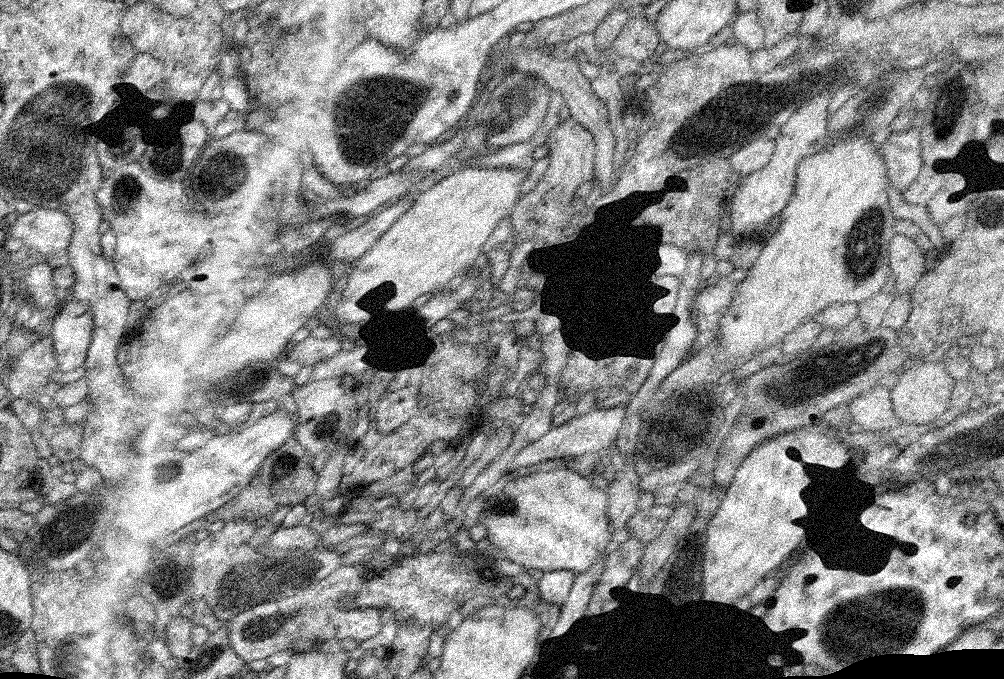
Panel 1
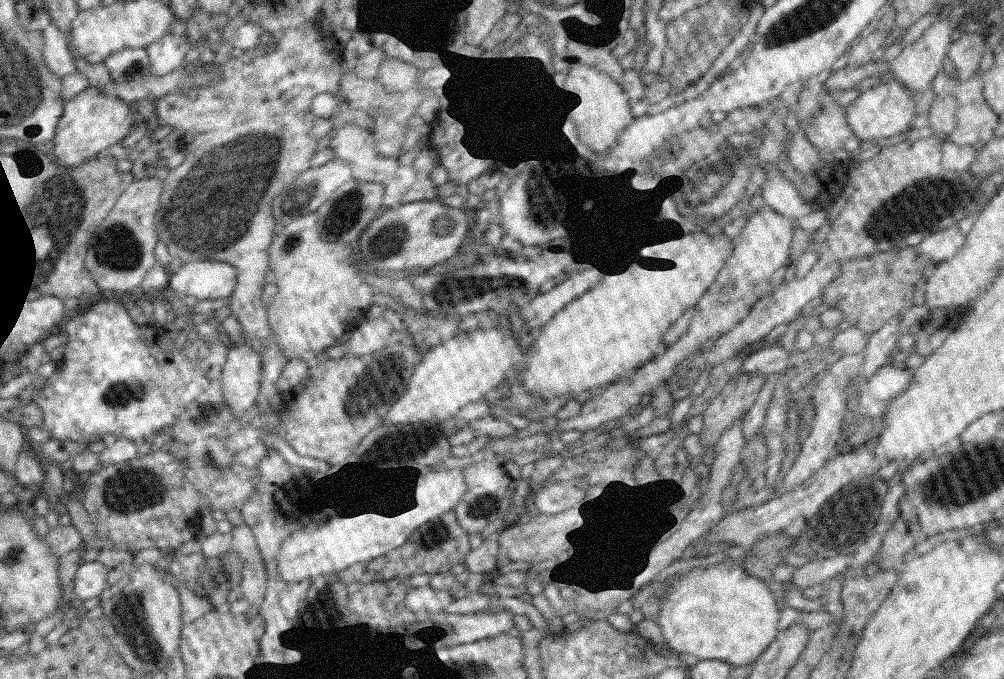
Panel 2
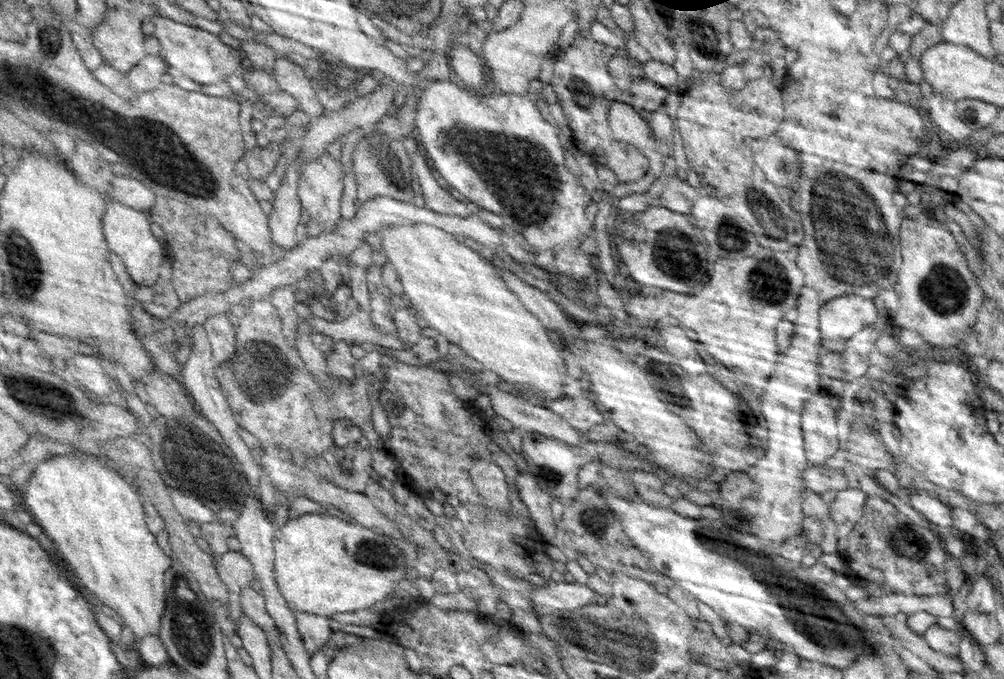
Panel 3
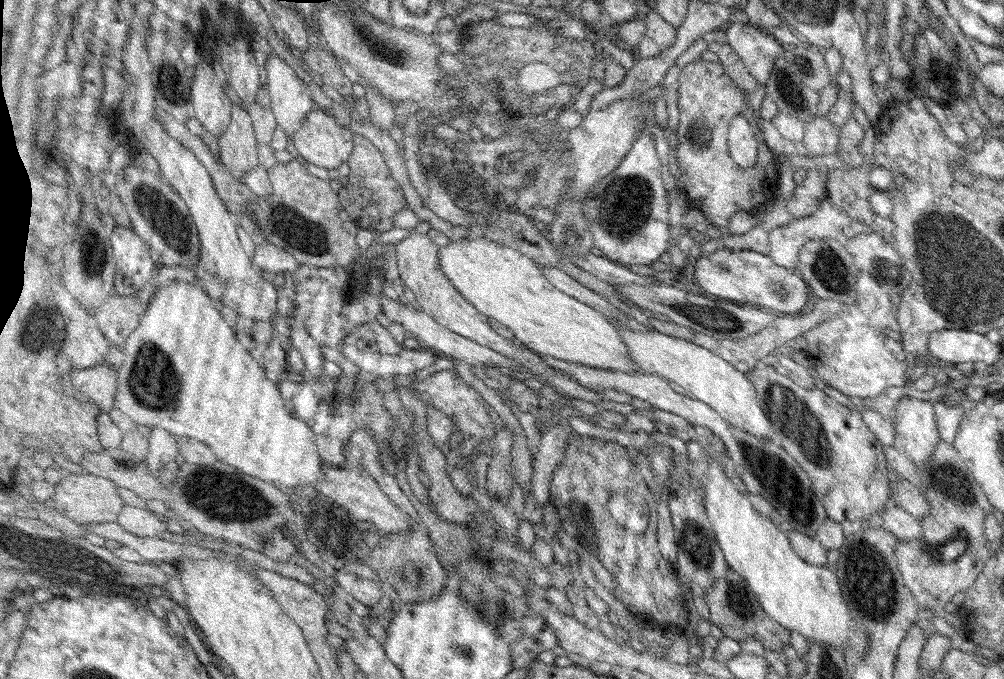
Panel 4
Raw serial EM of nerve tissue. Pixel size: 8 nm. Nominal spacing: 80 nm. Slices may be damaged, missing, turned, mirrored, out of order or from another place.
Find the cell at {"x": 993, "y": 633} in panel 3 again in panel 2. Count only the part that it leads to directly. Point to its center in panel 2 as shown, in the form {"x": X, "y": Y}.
{"x": 64, "y": 538}

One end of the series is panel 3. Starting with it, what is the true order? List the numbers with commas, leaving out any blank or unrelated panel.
3, 1, 2, 4

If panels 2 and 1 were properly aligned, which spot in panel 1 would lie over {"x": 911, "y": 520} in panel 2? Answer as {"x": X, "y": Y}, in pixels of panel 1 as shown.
{"x": 741, "y": 429}

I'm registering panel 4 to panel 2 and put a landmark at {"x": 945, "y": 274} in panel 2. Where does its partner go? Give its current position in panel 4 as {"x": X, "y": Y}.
{"x": 262, "y": 292}

